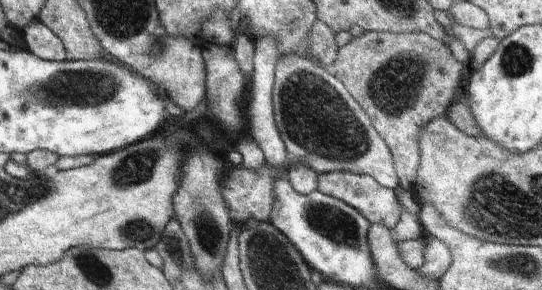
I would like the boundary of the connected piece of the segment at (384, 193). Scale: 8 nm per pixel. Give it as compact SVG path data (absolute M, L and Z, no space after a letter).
M332 171L319 174L317 181L320 192L336 197L354 207L372 225L384 225L392 231L400 218L402 206L395 190L378 184L370 175L359 175L350 171Z

